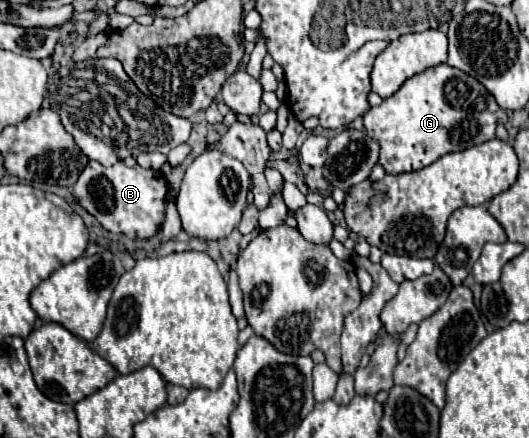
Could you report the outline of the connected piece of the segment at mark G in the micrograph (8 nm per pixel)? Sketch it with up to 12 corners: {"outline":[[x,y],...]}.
{"outline":[[442,63],[370,107],[396,175],[490,141],[504,111]]}

